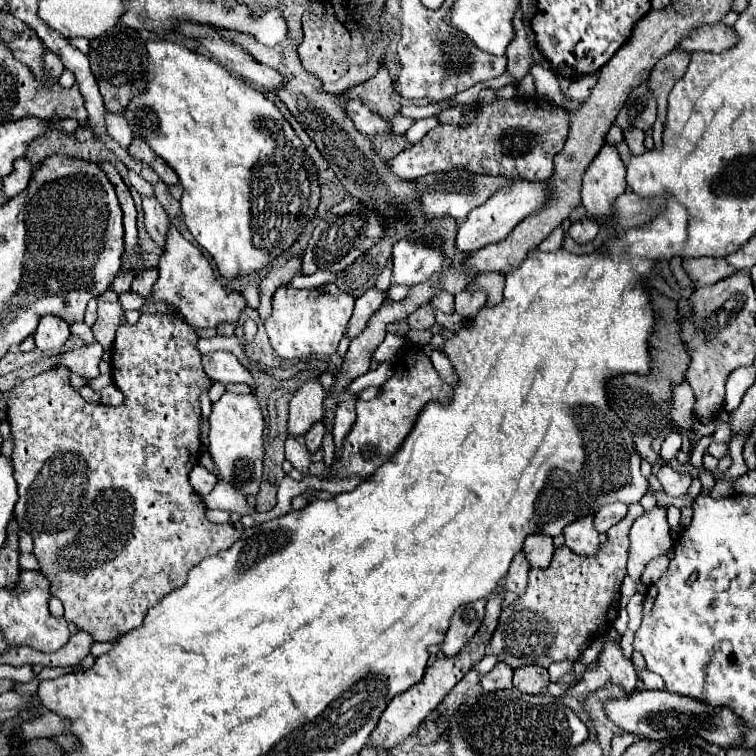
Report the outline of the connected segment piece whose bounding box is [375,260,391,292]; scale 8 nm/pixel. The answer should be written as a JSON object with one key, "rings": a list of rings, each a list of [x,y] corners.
{"rings":[[[387,260],[387,264],[385,264],[385,268],[381,270],[381,274],[379,274],[379,278],[377,278],[377,284],[375,284],[375,288],[379,288],[379,290],[387,290],[389,288],[389,284],[391,284],[391,260]]]}

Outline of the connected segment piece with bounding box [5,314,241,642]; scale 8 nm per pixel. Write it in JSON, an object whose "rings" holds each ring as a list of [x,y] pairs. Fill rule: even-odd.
{"rings":[[[141,314],[137,324],[125,324],[117,328],[111,350],[111,357],[115,357],[115,369],[113,369],[114,383],[123,394],[125,402],[121,406],[93,406],[85,402],[79,392],[69,384],[67,370],[65,368],[51,368],[35,378],[25,380],[23,384],[15,386],[13,390],[5,392],[9,396],[9,426],[13,436],[13,454],[11,462],[15,468],[15,480],[19,486],[19,502],[15,506],[15,522],[19,528],[23,528],[33,538],[33,554],[37,556],[41,564],[41,572],[51,582],[53,596],[57,596],[65,606],[65,618],[67,622],[73,622],[79,630],[85,630],[93,636],[95,642],[109,642],[133,628],[139,628],[143,624],[143,618],[149,608],[153,608],[157,602],[163,600],[169,592],[181,588],[187,582],[187,572],[197,566],[203,558],[215,556],[221,550],[229,550],[241,536],[239,530],[235,530],[233,524],[211,524],[205,518],[205,508],[199,500],[199,496],[189,486],[189,472],[199,462],[199,422],[201,422],[201,408],[199,408],[199,394],[203,388],[207,388],[207,376],[201,366],[201,354],[195,348],[197,334],[195,330],[171,316],[159,316],[159,314]]]}

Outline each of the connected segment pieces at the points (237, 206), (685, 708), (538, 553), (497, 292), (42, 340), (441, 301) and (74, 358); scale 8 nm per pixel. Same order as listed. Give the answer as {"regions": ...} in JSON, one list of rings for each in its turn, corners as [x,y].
{"regions":[[[[155,40],[147,44],[148,52],[148,70],[147,70],[147,86],[143,92],[139,92],[129,106],[123,110],[125,120],[129,122],[133,136],[141,138],[149,144],[149,148],[163,158],[179,176],[179,182],[183,186],[183,198],[181,198],[181,210],[183,210],[183,218],[185,224],[189,228],[189,232],[193,234],[193,238],[197,240],[197,244],[207,250],[211,254],[211,258],[215,260],[219,274],[227,280],[233,280],[237,276],[247,276],[251,272],[261,270],[267,262],[271,262],[275,256],[285,254],[291,244],[297,242],[297,236],[303,232],[305,224],[315,216],[317,210],[317,202],[319,202],[319,182],[317,182],[317,170],[311,162],[311,158],[307,156],[307,152],[303,150],[301,140],[295,136],[291,124],[283,118],[283,114],[279,112],[279,108],[267,100],[261,92],[257,92],[255,88],[247,86],[241,78],[229,74],[217,60],[213,62],[213,58],[191,52],[189,48],[181,46],[181,44],[173,44],[173,42],[165,42],[165,40]]],[[[637,690],[623,700],[609,700],[605,704],[607,716],[623,730],[649,740],[663,740],[671,736],[701,736],[711,744],[731,748],[743,742],[745,724],[729,708],[709,706],[689,696],[671,694],[667,690]]],[[[531,536],[527,538],[527,542],[523,544],[523,554],[529,560],[531,568],[539,568],[545,570],[553,558],[553,540],[551,538],[543,538],[543,536]]],[[[479,274],[467,290],[477,290],[483,288],[487,292],[487,304],[499,304],[503,300],[503,286],[505,286],[505,276],[503,274]]],[[[43,316],[33,334],[39,350],[59,350],[69,336],[71,336],[69,324],[55,316]]],[[[443,292],[443,294],[439,294],[433,302],[431,302],[437,310],[443,310],[445,314],[453,314],[455,312],[455,306],[453,306],[453,296],[451,294],[447,294],[447,292]]],[[[91,344],[79,350],[71,350],[71,352],[63,352],[59,356],[59,360],[55,362],[55,366],[65,366],[67,370],[83,376],[87,374],[87,378],[97,378],[99,372],[99,362],[101,362],[101,354],[103,354],[103,346],[101,344]]]]}

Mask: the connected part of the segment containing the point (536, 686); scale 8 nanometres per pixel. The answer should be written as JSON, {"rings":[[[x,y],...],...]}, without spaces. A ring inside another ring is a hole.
{"rings":[[[537,664],[517,668],[513,676],[513,686],[523,690],[525,694],[543,694],[549,686],[549,672],[547,668]]]}

